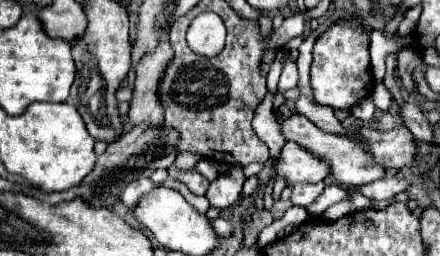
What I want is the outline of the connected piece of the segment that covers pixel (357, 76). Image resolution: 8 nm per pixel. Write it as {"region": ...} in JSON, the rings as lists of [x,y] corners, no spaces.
{"region":[[[357,17],[341,19],[329,25],[329,29],[319,35],[313,47],[313,63],[311,63],[311,89],[319,105],[351,111],[353,105],[371,95],[375,79],[371,75],[369,43],[371,35]]]}

